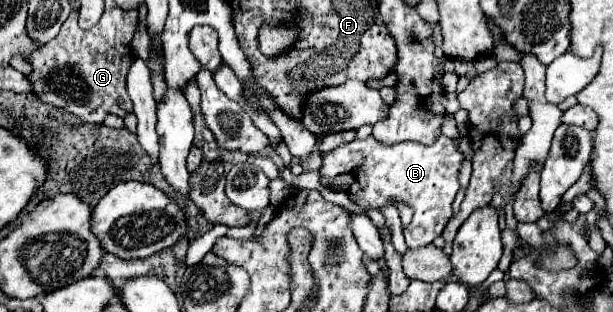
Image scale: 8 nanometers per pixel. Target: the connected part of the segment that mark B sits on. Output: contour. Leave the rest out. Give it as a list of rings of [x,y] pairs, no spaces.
[[[369,135],[367,139],[353,139],[323,153],[317,173],[323,187],[347,193],[361,209],[383,209],[397,203],[409,205],[413,209],[413,219],[403,229],[403,235],[409,249],[415,249],[439,237],[451,219],[451,203],[459,191],[459,169],[463,159],[465,157],[445,135],[429,147],[411,141],[387,145]]]

